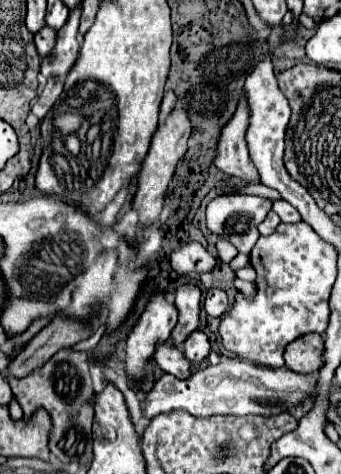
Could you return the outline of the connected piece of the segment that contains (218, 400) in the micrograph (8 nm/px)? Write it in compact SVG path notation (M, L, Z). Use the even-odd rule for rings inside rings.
M223 359L219 365L207 367L203 371L197 371L189 379L177 379L173 375L163 375L159 381L155 381L153 389L143 399L143 417L153 419L161 413L171 411L189 411L195 417L211 417L211 415L277 415L287 411L291 405L299 403L307 393L313 395L315 391L315 375L299 375L285 367L281 369L263 369L255 367L253 363L235 361L235 359Z

